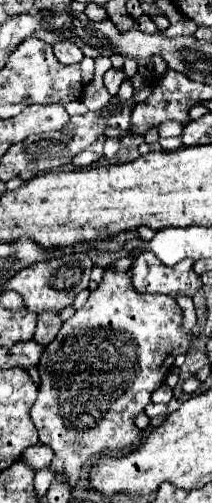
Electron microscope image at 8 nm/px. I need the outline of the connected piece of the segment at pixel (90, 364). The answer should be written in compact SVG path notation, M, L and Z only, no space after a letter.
M106 269L102 283L94 293L90 293L86 305L78 309L62 325L56 339L44 347L38 363L38 399L30 409L30 417L40 433L40 443L54 449L50 469L56 475L62 475L70 487L76 487L82 465L86 465L90 457L128 449L140 439L140 429L136 427L134 419L144 413L154 389L164 383L164 377L172 367L172 359L188 349L190 335L184 335L180 325L182 311L176 299L166 295L136 293L128 273L112 273Z

